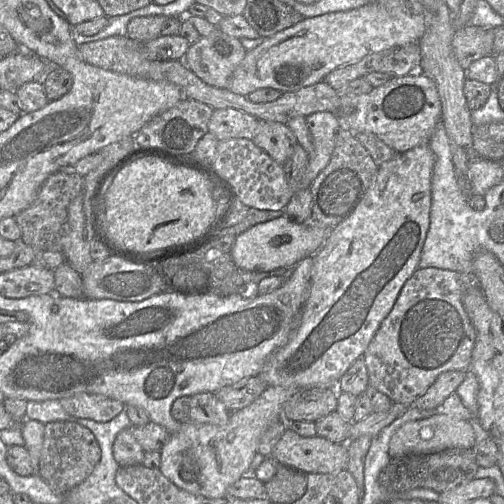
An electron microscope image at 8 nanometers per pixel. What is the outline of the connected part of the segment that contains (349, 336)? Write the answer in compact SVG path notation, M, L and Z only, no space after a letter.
M429 143L416 146L404 153L397 153L393 159L379 166L374 183L369 187L352 213L328 232L328 237L320 247L319 252L311 256L313 257L313 266L311 269L310 289L299 315L298 323L288 342L273 354L262 372L257 375L266 382L267 386L291 387L300 390L336 389L343 374L357 359L363 357L382 321L392 310L403 285L419 269L421 252L430 226L431 183L434 164L435 157Z

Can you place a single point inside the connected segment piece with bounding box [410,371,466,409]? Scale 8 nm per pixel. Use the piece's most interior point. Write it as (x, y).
(446, 383)

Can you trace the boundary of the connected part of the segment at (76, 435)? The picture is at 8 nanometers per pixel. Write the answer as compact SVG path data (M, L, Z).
M73 421L47 423L44 429L37 474L39 474L53 490L66 495L93 472L100 458L100 446L94 434L88 428Z

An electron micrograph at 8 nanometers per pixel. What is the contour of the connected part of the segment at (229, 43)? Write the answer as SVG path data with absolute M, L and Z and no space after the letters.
M218 28L209 37L200 37L183 58L185 65L206 84L228 89L233 73L246 55L240 39Z

